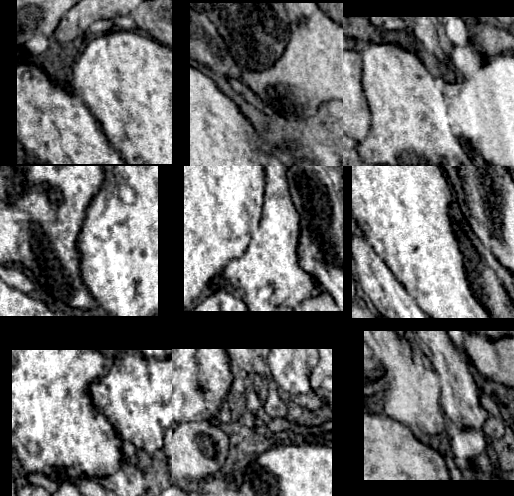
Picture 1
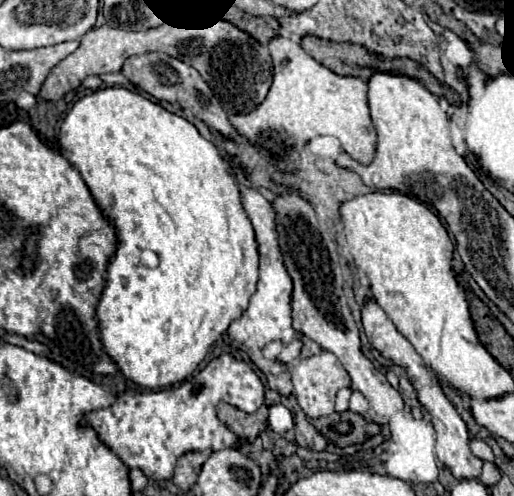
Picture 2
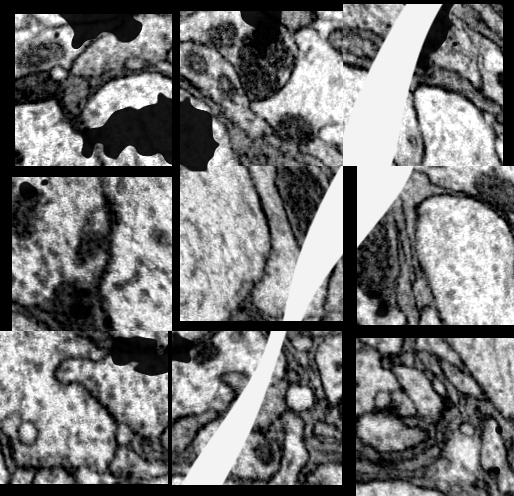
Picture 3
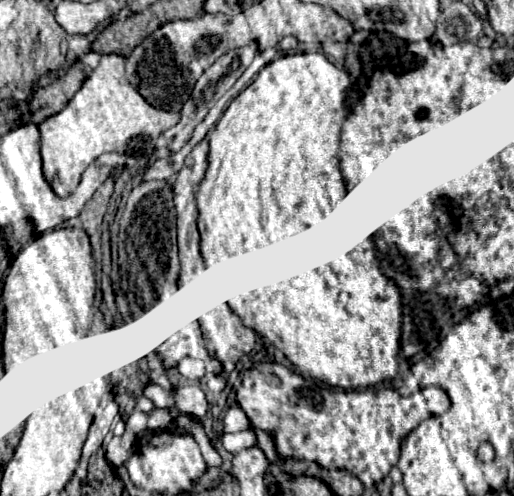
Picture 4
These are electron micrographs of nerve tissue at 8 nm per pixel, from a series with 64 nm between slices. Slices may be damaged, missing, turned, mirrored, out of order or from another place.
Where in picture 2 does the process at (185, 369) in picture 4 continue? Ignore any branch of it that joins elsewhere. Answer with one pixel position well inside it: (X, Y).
(292, 352)

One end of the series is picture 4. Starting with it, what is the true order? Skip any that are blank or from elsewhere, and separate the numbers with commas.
4, 3, 2, 1

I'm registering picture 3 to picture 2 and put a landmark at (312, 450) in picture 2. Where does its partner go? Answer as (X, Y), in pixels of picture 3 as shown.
(331, 431)

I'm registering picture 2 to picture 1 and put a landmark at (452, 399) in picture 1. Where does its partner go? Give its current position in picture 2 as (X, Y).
(449, 451)

